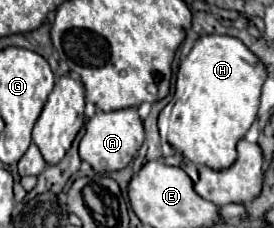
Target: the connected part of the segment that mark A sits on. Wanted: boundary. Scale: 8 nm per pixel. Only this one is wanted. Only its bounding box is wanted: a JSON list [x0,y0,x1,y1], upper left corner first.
[79,107,143,173]

